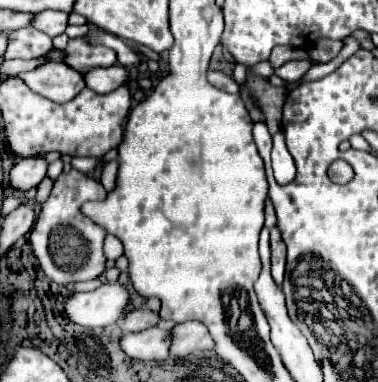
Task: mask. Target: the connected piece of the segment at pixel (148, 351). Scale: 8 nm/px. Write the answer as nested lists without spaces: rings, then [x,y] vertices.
[[[152,327],[138,333],[124,333],[120,345],[124,353],[140,361],[164,361],[170,357],[170,331]]]

